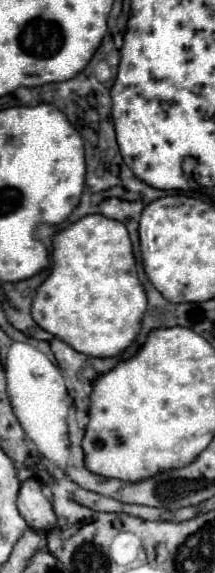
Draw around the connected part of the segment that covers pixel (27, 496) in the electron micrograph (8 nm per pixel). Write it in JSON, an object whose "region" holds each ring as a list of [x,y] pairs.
{"region":[[[27,478],[25,482],[21,482],[17,494],[17,508],[27,520],[27,524],[39,532],[47,532],[57,522],[51,502],[43,496],[41,482],[37,478]]]}

